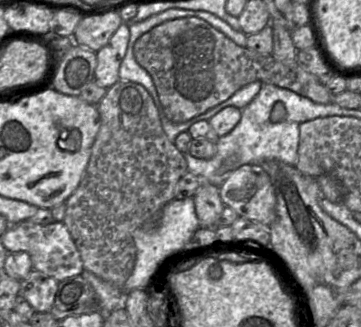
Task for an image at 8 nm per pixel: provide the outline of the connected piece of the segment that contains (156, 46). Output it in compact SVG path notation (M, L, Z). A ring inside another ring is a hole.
M182 17L163 22L140 36L133 48L137 63L152 77L166 117L173 123L186 122L229 99L243 86L260 81L291 90L320 104L332 101L332 94L317 76L304 70L296 61L278 61L247 47L240 47L208 22L198 17Z

